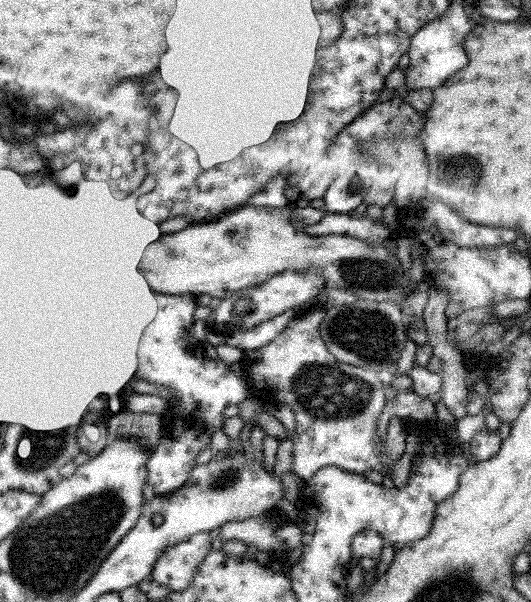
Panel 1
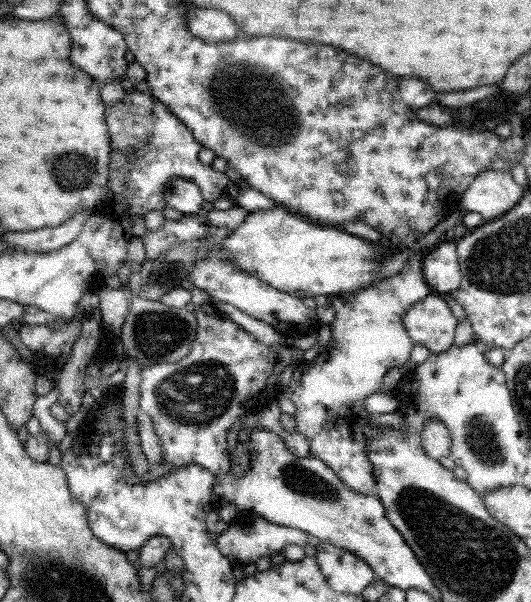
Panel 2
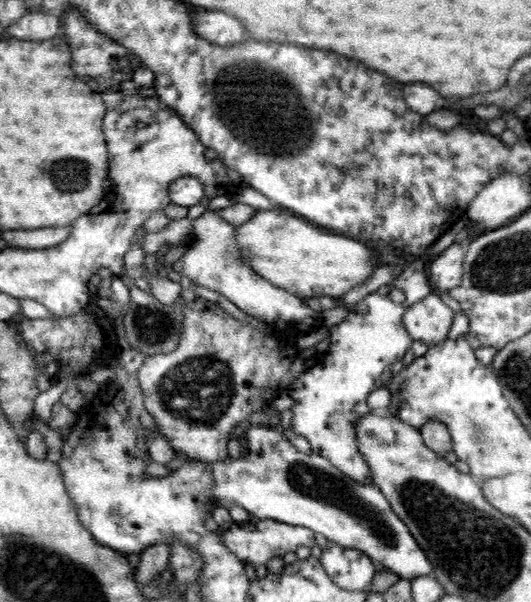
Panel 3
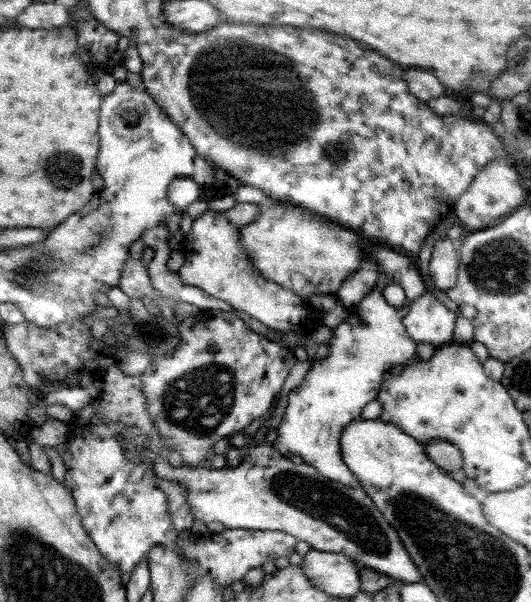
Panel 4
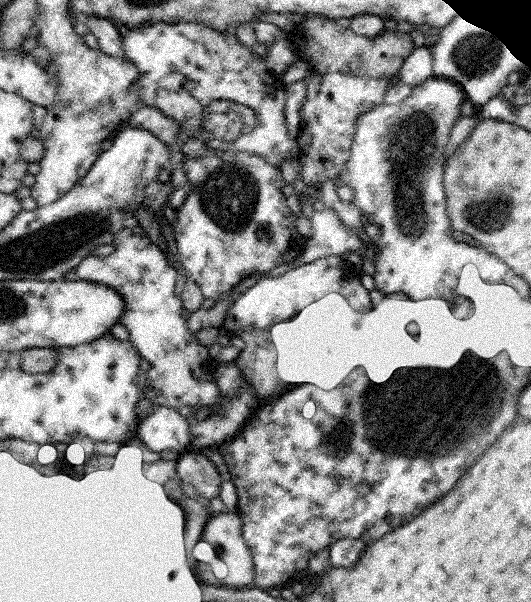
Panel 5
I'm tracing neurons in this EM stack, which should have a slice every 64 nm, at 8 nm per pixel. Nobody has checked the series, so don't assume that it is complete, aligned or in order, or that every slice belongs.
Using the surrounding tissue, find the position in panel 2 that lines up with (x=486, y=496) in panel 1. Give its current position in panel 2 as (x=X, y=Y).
(x=39, y=497)

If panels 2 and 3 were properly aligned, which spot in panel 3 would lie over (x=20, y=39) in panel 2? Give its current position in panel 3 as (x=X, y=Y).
(x=17, y=60)

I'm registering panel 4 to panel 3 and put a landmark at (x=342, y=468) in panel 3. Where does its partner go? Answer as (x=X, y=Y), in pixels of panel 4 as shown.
(x=329, y=474)

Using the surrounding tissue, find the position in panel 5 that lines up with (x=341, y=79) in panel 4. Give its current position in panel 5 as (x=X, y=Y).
(x=393, y=483)

